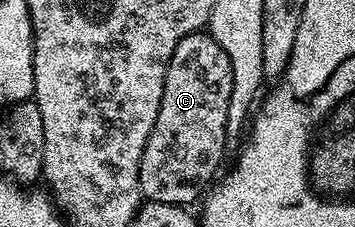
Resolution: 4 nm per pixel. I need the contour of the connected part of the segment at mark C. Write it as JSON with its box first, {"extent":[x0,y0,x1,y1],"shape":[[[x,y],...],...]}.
{"extent":[140,33,234,207],"shape":[[[191,33],[182,38],[178,47],[174,47],[174,55],[170,55],[170,63],[166,67],[158,119],[154,123],[154,131],[150,131],[146,139],[146,147],[140,160],[140,192],[147,200],[192,207],[196,200],[197,204],[205,196],[206,190],[221,172],[220,164],[226,156],[224,144],[230,107],[230,87],[234,87],[230,58],[226,56],[226,51],[222,51],[222,47],[218,47],[211,33]]]}

